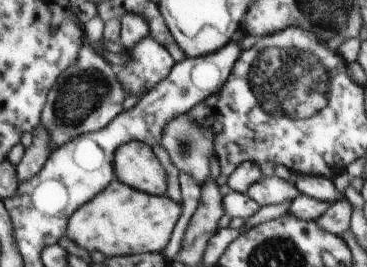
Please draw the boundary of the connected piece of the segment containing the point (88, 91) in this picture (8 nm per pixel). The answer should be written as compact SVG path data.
M84 45L78 49L76 60L50 87L40 111L39 125L48 131L51 151L79 134L103 129L123 111L125 92L115 73L115 68L98 56L92 47Z

